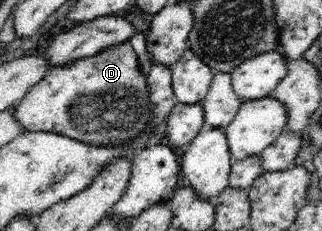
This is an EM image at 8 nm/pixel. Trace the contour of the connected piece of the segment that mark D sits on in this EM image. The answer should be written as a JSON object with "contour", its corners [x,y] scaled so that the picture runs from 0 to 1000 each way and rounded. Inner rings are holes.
{"contour":[[[391,177],[342,208],[326,208],[307,229],[289,234],[276,247],[239,251],[236,260],[208,268],[202,281],[180,281],[158,290],[152,316],[124,342],[93,390],[65,424],[65,433],[50,450],[50,511],[68,537],[78,567],[99,571],[146,571],[180,580],[183,589],[199,589],[242,615],[267,619],[280,632],[360,632],[360,645],[373,645],[376,632],[404,628],[413,610],[435,602],[444,584],[466,584],[472,593],[469,619],[484,610],[488,589],[500,593],[509,571],[509,550],[481,545],[475,537],[472,511],[478,511],[478,446],[472,446],[472,403],[466,403],[466,368],[460,355],[457,325],[441,307],[435,290],[435,264],[429,264],[429,238],[404,177]]]}

